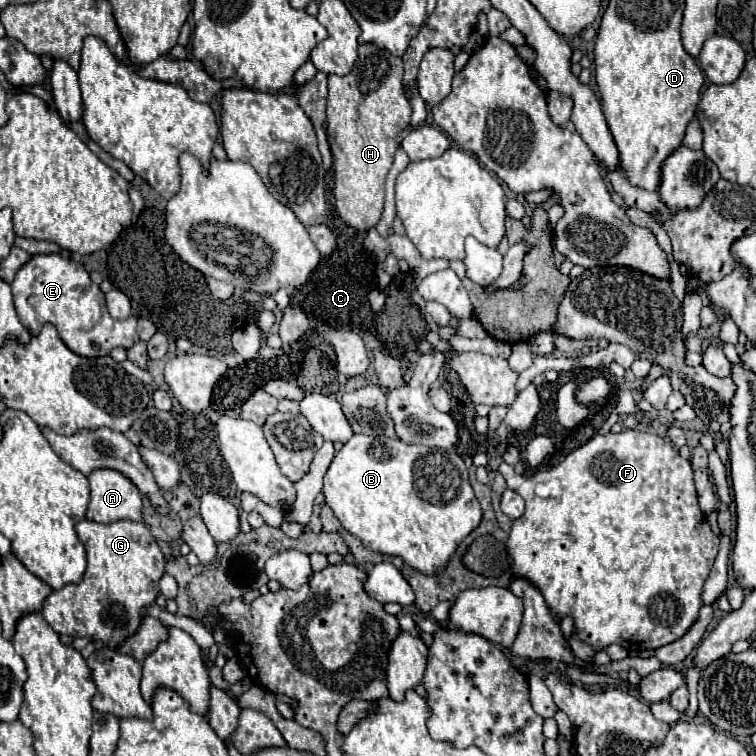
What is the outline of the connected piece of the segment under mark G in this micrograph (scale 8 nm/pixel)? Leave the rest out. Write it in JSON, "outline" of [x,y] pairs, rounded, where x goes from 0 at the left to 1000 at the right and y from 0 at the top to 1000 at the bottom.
{"outline":[[[111,687],[101,694],[101,705],[116,734],[111,766],[69,782],[58,795],[56,816],[79,840],[116,843],[124,851],[156,858],[188,827],[188,808],[206,795],[220,739],[190,692],[164,687],[135,694]]]}

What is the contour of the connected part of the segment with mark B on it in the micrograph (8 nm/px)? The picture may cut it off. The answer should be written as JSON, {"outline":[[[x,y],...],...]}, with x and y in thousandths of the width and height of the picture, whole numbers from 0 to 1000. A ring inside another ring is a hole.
{"outline":[[[468,575],[455,586],[429,628],[429,655],[431,668],[439,671],[452,697],[471,708],[484,726],[505,734],[526,734],[537,747],[561,761],[587,755],[611,713],[638,689],[638,671],[622,644],[619,620],[601,594],[537,589],[529,581],[513,578]]]}

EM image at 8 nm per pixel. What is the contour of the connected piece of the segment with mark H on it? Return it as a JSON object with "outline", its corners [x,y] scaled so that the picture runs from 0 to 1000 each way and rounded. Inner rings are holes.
{"outline":[[[476,60],[474,81],[463,99],[455,99],[455,102],[434,99],[431,173],[434,173],[434,189],[442,210],[442,263],[444,263],[442,271],[452,292],[471,306],[487,306],[497,300],[497,295],[503,292],[505,274],[508,274],[508,239],[521,213],[526,179],[542,165],[545,142],[534,126],[532,97],[534,97],[534,86],[529,75],[521,75],[519,70],[500,65],[497,60]]]}

